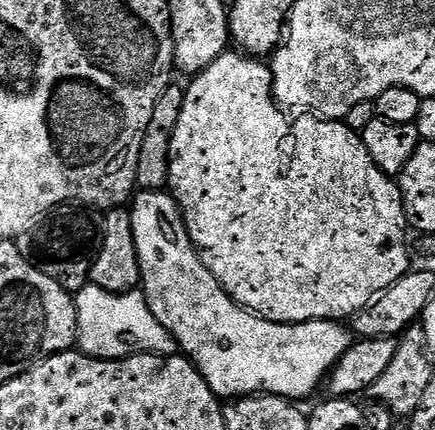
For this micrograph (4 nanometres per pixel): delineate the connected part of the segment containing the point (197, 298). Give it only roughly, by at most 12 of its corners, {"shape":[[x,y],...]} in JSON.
{"shape":[[172,194],[132,200],[155,321],[217,396],[301,401],[351,346],[272,323],[203,265]]}

